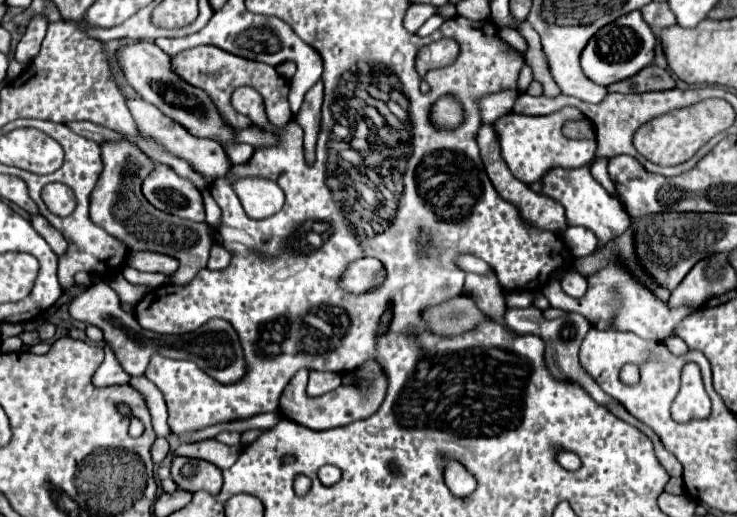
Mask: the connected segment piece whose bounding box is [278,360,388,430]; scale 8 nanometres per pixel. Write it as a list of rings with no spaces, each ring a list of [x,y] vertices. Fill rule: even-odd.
[[[366,360],[366,362],[364,362],[362,366],[358,366],[352,374],[354,374],[356,380],[358,380],[356,386],[338,386],[338,390],[332,390],[330,394],[324,394],[324,396],[318,396],[318,398],[310,398],[310,396],[306,396],[306,394],[302,392],[304,391],[302,388],[305,388],[306,392],[309,371],[307,369],[299,370],[297,374],[292,377],[293,392],[288,392],[288,396],[286,396],[286,388],[284,388],[282,394],[280,394],[280,406],[278,406],[280,416],[284,416],[284,418],[288,418],[288,420],[292,420],[292,422],[296,422],[296,424],[302,424],[302,426],[306,426],[306,428],[310,428],[310,430],[328,430],[328,428],[336,428],[336,426],[346,426],[346,424],[350,424],[350,422],[354,422],[354,420],[366,420],[366,418],[372,416],[372,414],[380,408],[380,404],[382,404],[382,400],[384,400],[384,396],[386,396],[388,384],[386,372],[382,370],[382,364],[380,364],[380,362],[376,362],[376,360]]]

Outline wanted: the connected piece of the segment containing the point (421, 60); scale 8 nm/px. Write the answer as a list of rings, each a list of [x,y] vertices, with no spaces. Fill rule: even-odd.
[[[444,38],[424,46],[418,52],[416,68],[420,74],[426,74],[430,68],[440,68],[454,62],[454,58],[458,58],[458,42],[454,42],[452,38]]]

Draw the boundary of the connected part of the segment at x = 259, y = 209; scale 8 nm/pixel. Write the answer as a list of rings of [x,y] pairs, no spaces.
[[[238,178],[234,190],[248,216],[272,216],[284,206],[284,192],[274,180],[266,178]]]

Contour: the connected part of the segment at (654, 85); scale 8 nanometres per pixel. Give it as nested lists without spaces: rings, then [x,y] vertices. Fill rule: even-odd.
[[[652,64],[650,68],[642,70],[638,76],[626,78],[626,82],[610,84],[608,90],[610,92],[622,92],[622,94],[642,94],[642,92],[672,90],[674,86],[676,86],[676,82],[672,80],[672,76],[666,70]]]

